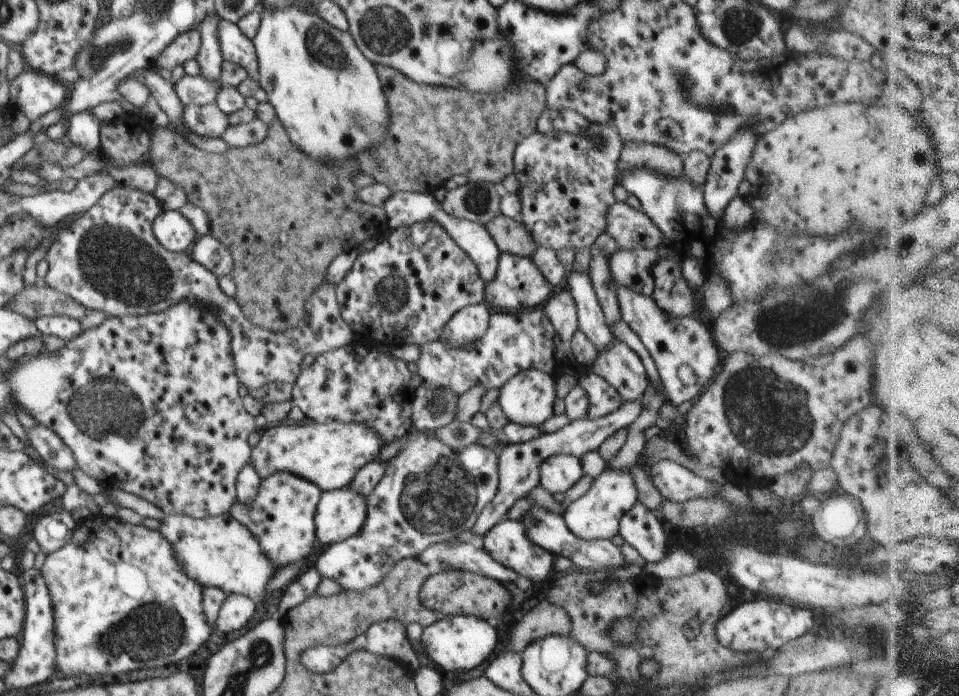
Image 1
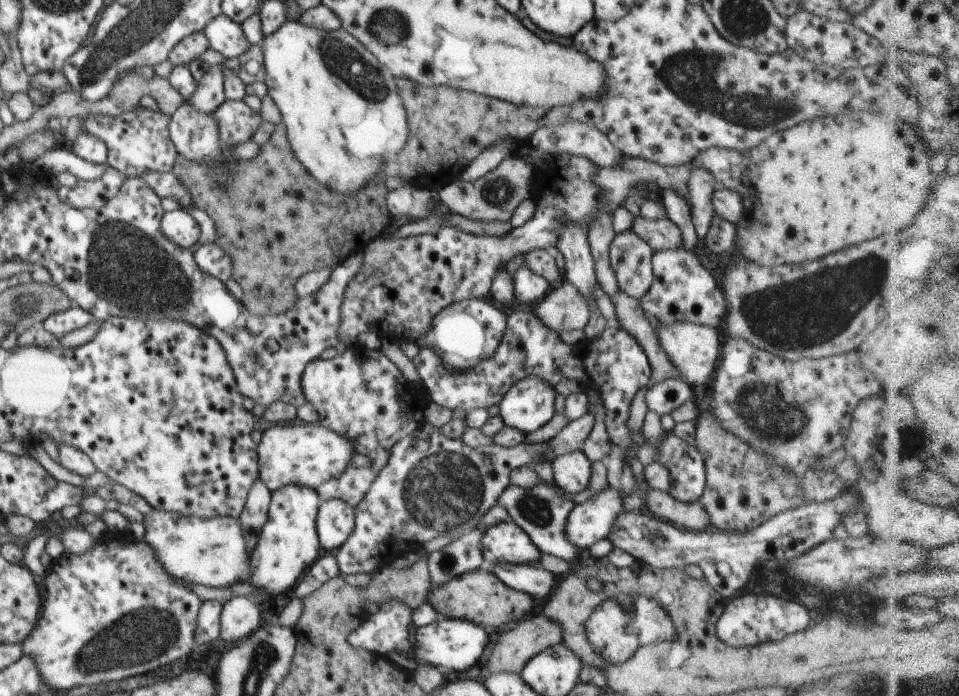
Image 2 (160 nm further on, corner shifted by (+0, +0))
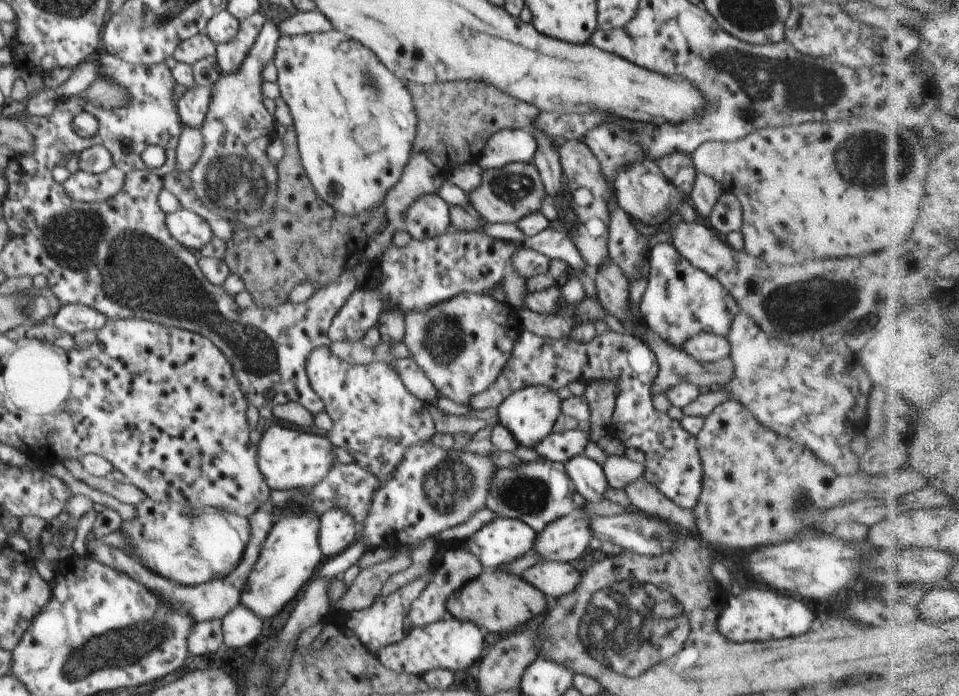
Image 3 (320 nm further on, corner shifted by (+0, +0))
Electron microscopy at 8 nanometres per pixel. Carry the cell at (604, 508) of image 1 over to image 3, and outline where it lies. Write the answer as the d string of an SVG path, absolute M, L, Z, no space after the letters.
M579 510L549 522L537 534L532 551L536 551L542 561L572 563L578 560L588 550L593 537L589 518Z

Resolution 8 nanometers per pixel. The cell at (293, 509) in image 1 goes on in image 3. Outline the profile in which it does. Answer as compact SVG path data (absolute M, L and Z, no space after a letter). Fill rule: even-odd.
M307 494L298 495L284 506L285 514L273 524L266 535L257 561L247 578L246 586L242 589L240 604L261 619L272 618L280 614L289 603L295 602L299 597L298 592L304 588L306 582L316 576L325 561L319 545L319 518L316 510L309 510L306 499ZM290 505L296 505L300 510L294 513L290 510Z

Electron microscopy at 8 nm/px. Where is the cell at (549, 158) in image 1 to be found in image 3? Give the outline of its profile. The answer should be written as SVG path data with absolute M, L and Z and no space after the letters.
M450 230L423 241L412 239L405 248L392 244L380 259L371 262L371 267L378 267L383 272L377 288L364 283L352 291L345 305L332 319L329 339L332 343L360 341L370 328L377 326L379 316L388 309L398 309L406 316L410 311L426 311L463 292L488 293L494 284L502 282L509 271L513 254L519 248L496 240L482 230Z

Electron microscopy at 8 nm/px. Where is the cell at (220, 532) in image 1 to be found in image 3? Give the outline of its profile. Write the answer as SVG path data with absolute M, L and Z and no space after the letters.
M148 496L135 508L137 514L135 520L121 521L119 530L125 536L123 548L130 556L138 558L153 573L181 585L199 585L213 579L224 578L234 572L234 569L238 568L243 557L243 550L250 540L249 517L231 515L229 512L214 508L206 508L199 514L186 506L181 506L179 502L157 503Z

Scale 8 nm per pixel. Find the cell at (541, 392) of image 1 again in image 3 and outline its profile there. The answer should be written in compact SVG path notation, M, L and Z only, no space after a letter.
M544 385L524 387L507 396L497 408L499 422L514 435L519 445L534 449L541 440L552 433L554 422L561 413L561 401L555 390Z

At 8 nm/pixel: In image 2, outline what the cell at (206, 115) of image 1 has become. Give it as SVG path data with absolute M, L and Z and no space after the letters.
M188 102L171 115L169 133L178 154L191 161L212 159L221 152L213 113L204 114Z

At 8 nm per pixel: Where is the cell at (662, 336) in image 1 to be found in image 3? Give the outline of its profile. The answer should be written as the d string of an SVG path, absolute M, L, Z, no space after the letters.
M698 333L686 341L682 350L703 363L721 362L731 354L728 339L714 333Z

